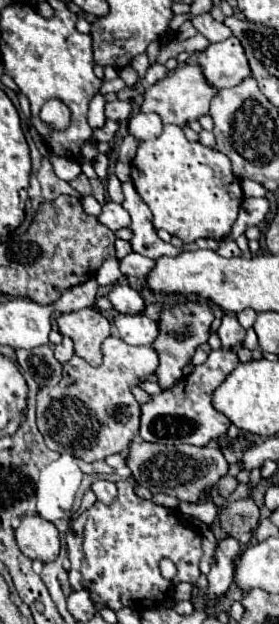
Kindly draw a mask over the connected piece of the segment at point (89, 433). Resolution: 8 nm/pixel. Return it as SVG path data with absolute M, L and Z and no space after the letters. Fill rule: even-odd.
M114 335L102 343L102 351L104 361L100 367L90 367L82 357L74 355L64 365L62 381L56 387L38 391L38 429L52 451L96 461L126 451L138 433L140 403L132 395L132 385L146 381L158 369L158 353L150 345L126 345L126 341ZM86 409L90 409L90 415Z

